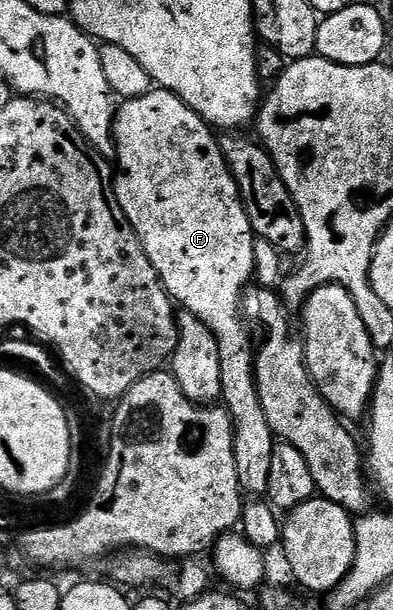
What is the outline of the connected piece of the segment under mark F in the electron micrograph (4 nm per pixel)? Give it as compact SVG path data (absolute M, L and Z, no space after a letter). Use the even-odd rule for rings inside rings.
M150 88L143 96L124 99L116 107L113 115L113 145L115 147L115 181L113 191L123 208L123 212L127 216L127 220L131 224L131 228L137 234L137 239L141 242L143 252L147 252L147 260L151 260L151 264L155 268L159 280L165 285L165 290L169 294L169 297L173 299L174 303L184 313L199 316L199 320L203 320L203 324L207 324L207 328L211 328L211 332L219 344L220 401L223 403L225 409L229 411L229 415L233 421L235 472L239 475L241 489L249 496L268 495L269 489L267 488L267 483L271 480L271 456L273 455L275 445L275 435L271 424L267 424L267 416L263 416L263 406L257 392L257 381L253 375L255 338L253 342L248 328L245 327L247 325L246 319L243 317L243 299L245 292L250 289L251 283L255 278L253 273L253 269L255 268L255 235L251 228L251 220L247 220L247 212L241 203L241 193L233 179L233 173L229 171L229 165L225 162L218 135L215 133L214 127L210 126L208 122L204 122L191 108L187 108L187 104L183 104L183 100L179 100L179 96L175 96L169 90Z

